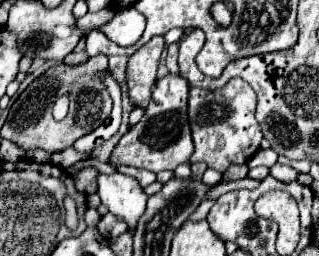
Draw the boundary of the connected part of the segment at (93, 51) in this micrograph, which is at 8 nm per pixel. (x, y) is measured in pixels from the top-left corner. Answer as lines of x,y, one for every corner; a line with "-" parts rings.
90,32
86,36
86,54
88,56
96,55
120,55
131,56
132,52
136,50
136,44
130,48
114,48
114,44
109,44
108,38
102,32

